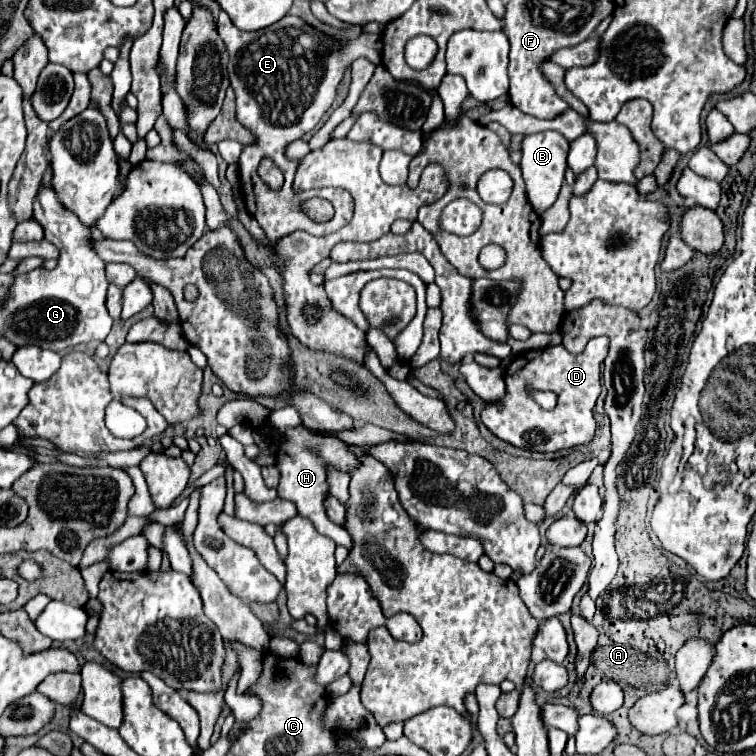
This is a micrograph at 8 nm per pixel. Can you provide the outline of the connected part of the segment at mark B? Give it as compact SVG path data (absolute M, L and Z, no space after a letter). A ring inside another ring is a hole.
M548 130L546 134L542 134L542 132L530 134L530 136L524 136L524 140L522 140L520 168L522 168L524 182L526 182L526 196L538 214L548 210L558 198L560 186L564 184L566 152L568 152L568 140L560 132L554 132L554 130Z

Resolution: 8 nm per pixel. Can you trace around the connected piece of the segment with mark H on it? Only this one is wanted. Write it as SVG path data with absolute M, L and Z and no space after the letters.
M296 426L296 428L288 428L284 432L286 440L282 440L278 444L278 452L276 452L276 468L280 470L280 482L278 482L278 496L284 500L290 500L296 504L298 514L302 518L308 518L314 528L318 528L318 532L322 532L324 536L330 536L336 544L344 546L344 548L352 548L352 538L348 536L346 530L338 528L328 516L326 516L326 496L330 494L328 488L328 468L340 468L346 474L354 472L356 468L360 468L360 458L348 448L348 444L344 444L340 438L336 436L324 436L324 434L316 434L306 426Z

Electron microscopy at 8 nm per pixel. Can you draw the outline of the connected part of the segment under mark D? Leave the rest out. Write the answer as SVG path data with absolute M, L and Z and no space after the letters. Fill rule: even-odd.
M592 338L586 350L578 356L566 352L562 346L550 346L522 356L522 368L514 368L514 362L506 368L506 396L502 398L502 408L486 404L482 412L482 422L486 428L504 442L532 452L556 452L562 448L572 448L588 444L594 438L594 406L602 392L602 360L608 354L606 338ZM604 340L604 342L602 342ZM524 388L552 390L558 394L558 404L554 410L542 410L536 402L528 398Z

